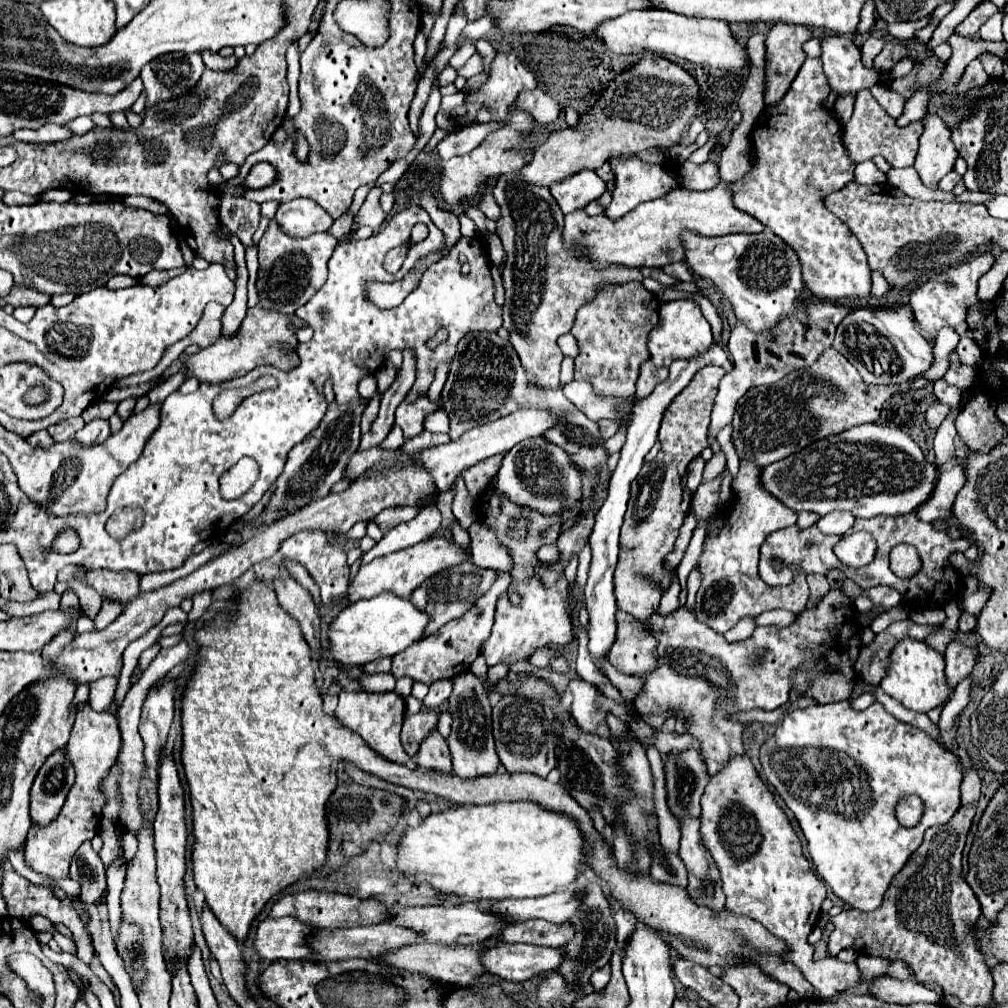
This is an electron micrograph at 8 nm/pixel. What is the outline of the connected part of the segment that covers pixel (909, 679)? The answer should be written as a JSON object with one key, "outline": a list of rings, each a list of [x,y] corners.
{"outline":[[[902,640],[894,652],[892,652],[892,664],[888,668],[886,678],[882,680],[882,690],[886,694],[890,694],[892,698],[896,698],[898,702],[902,702],[908,710],[914,712],[928,712],[936,706],[942,706],[944,702],[948,702],[952,690],[946,682],[946,674],[944,674],[944,656],[938,654],[936,650],[928,648],[924,642],[920,640]]]}

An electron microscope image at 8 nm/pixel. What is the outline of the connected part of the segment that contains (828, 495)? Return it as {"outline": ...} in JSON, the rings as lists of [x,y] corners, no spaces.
{"outline":[[[864,424],[850,428],[848,432],[828,436],[762,470],[764,488],[794,512],[808,510],[824,516],[834,510],[848,510],[856,518],[874,518],[878,514],[896,516],[896,514],[914,512],[932,496],[936,478],[938,478],[938,466],[924,458],[920,446],[900,428],[890,428],[884,424]]]}

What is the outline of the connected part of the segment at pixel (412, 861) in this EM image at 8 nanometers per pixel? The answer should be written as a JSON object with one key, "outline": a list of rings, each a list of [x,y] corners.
{"outline":[[[496,802],[484,806],[460,806],[430,814],[418,828],[406,828],[398,842],[396,868],[416,884],[428,882],[438,894],[468,896],[470,900],[536,898],[572,884],[578,876],[576,864],[586,866],[586,848],[576,822],[564,814],[546,812],[534,802]]]}

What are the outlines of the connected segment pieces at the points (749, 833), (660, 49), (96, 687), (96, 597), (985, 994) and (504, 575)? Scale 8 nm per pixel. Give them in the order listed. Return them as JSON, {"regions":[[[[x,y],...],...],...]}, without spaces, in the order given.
{"regions":[[[[738,756],[732,758],[720,774],[712,776],[704,796],[702,796],[702,814],[700,814],[702,826],[702,840],[710,854],[714,856],[720,874],[722,874],[722,888],[726,894],[726,910],[742,916],[750,916],[752,920],[758,920],[762,926],[766,926],[776,938],[782,938],[790,952],[784,956],[786,960],[792,960],[808,982],[818,990],[820,996],[828,998],[834,994],[840,994],[856,984],[860,984],[860,972],[856,964],[844,964],[836,957],[829,957],[823,960],[814,961],[812,959],[812,946],[808,944],[808,934],[816,926],[816,916],[820,916],[820,904],[826,898],[826,886],[814,876],[810,862],[802,854],[800,838],[796,836],[794,828],[790,826],[786,814],[778,806],[774,794],[768,790],[768,786],[760,780],[758,772],[754,770],[752,762],[748,756]]],[[[632,10],[632,12],[626,12],[624,16],[618,16],[616,20],[606,20],[604,24],[594,28],[586,36],[602,42],[606,46],[606,50],[612,54],[644,54],[644,52],[650,52],[654,56],[682,58],[688,62],[714,66],[714,68],[720,68],[726,72],[740,72],[746,66],[746,50],[732,38],[728,22],[724,22],[724,20],[688,18],[688,16],[680,16],[674,12],[660,12],[660,10]]],[[[103,677],[90,683],[89,704],[97,712],[107,712],[113,701],[118,678]]],[[[80,568],[80,574],[78,574],[76,580],[72,580],[72,582],[68,582],[68,584],[56,584],[54,590],[56,590],[58,594],[64,594],[66,590],[76,592],[76,596],[80,598],[80,606],[84,608],[84,612],[88,612],[88,618],[94,618],[94,616],[100,612],[102,598],[100,598],[100,594],[98,594],[96,590],[92,590],[90,586],[84,584],[84,580],[82,580],[84,574],[86,574],[86,570]]],[[[976,804],[962,806],[956,816],[942,826],[932,826],[924,834],[924,842],[912,854],[912,860],[892,878],[892,884],[884,896],[884,904],[874,912],[858,912],[858,910],[842,910],[840,916],[834,918],[834,932],[830,934],[828,950],[830,956],[838,954],[844,948],[858,950],[860,954],[880,956],[886,960],[904,960],[916,980],[920,984],[938,984],[946,996],[956,996],[962,1004],[970,1006],[986,1006],[992,1004],[992,974],[980,956],[972,928],[980,916],[980,902],[974,896],[972,888],[962,880],[962,848],[972,826]]],[[[496,572],[496,580],[492,588],[476,600],[476,604],[462,616],[452,622],[448,622],[444,628],[440,628],[436,634],[428,636],[426,640],[420,640],[420,644],[412,644],[412,648],[406,648],[400,652],[400,656],[392,656],[392,676],[402,678],[410,676],[418,682],[432,684],[442,678],[454,678],[460,674],[466,674],[470,670],[470,664],[480,656],[480,646],[482,642],[490,636],[492,622],[494,622],[494,608],[496,608],[496,598],[504,592],[508,592],[508,584],[512,584],[508,572]]]]}

